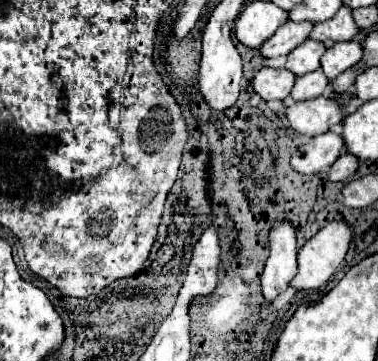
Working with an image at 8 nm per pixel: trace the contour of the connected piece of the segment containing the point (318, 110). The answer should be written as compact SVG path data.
M315 97L311 101L291 103L285 111L289 125L303 135L319 135L325 133L331 125L341 123L341 107L335 99Z

